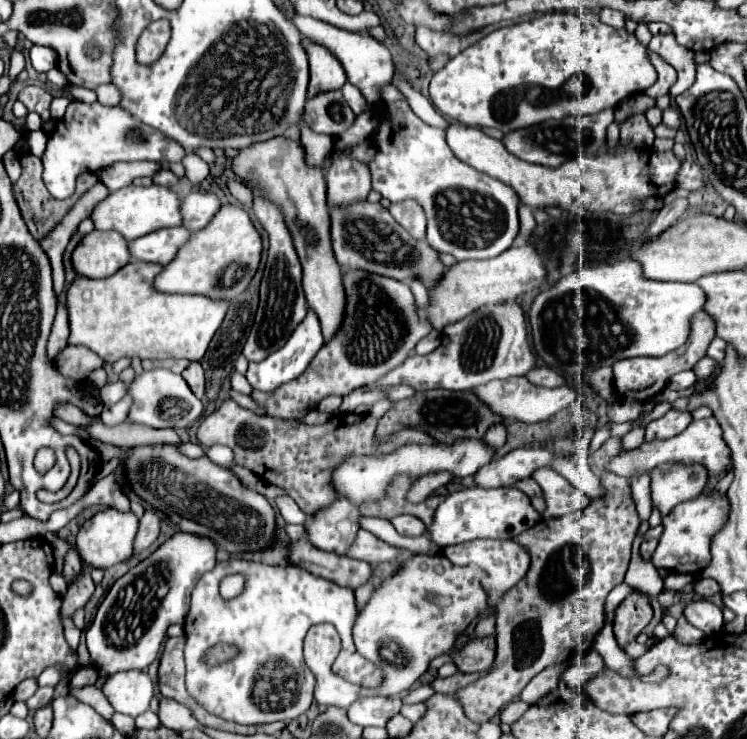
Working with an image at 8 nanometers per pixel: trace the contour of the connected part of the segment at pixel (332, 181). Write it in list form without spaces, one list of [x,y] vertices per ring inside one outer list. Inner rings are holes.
[[[342,152],[326,172],[328,206],[348,206],[352,202],[366,200],[370,188],[370,172],[362,162],[354,162]]]

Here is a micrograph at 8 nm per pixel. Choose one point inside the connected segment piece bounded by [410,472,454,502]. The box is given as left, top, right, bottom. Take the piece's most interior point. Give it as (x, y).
(425, 486)

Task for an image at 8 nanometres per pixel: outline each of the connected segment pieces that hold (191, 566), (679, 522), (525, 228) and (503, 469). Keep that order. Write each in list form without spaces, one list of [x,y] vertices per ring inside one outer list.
[[[174,534],[154,554],[144,558],[114,582],[86,630],[90,658],[110,676],[126,670],[144,670],[160,652],[170,624],[184,624],[190,592],[202,574],[216,566],[216,544],[194,534]]]
[[[716,488],[698,494],[696,498],[692,498],[692,502],[682,502],[680,506],[676,506],[672,514],[664,516],[662,520],[664,532],[658,540],[652,564],[662,566],[670,572],[698,576],[700,570],[704,570],[708,562],[712,562],[710,554],[712,536],[716,534],[716,530],[720,530],[720,526],[724,526],[726,520],[728,520],[728,496],[720,494]]]
[[[520,204],[520,234],[518,234],[518,240],[520,242],[528,242],[528,234],[532,234],[532,230],[536,228],[536,220],[534,220],[534,214],[528,206]]]
[[[516,448],[506,456],[488,462],[476,474],[476,484],[484,488],[512,486],[518,480],[530,478],[540,466],[548,466],[554,452],[548,448]]]

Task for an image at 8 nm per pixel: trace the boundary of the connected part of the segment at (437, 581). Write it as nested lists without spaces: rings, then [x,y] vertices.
[[[416,554],[396,576],[374,590],[356,618],[354,644],[364,650],[370,662],[382,666],[384,684],[380,686],[380,696],[408,692],[414,680],[428,670],[430,660],[448,652],[470,620],[488,608],[480,578],[482,572],[474,566],[454,566],[442,554]]]

